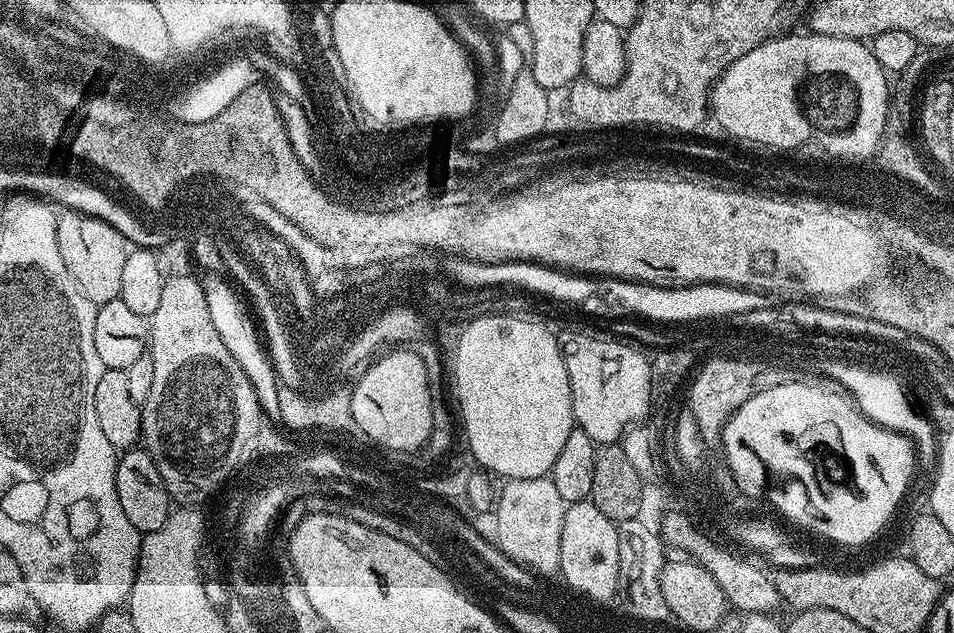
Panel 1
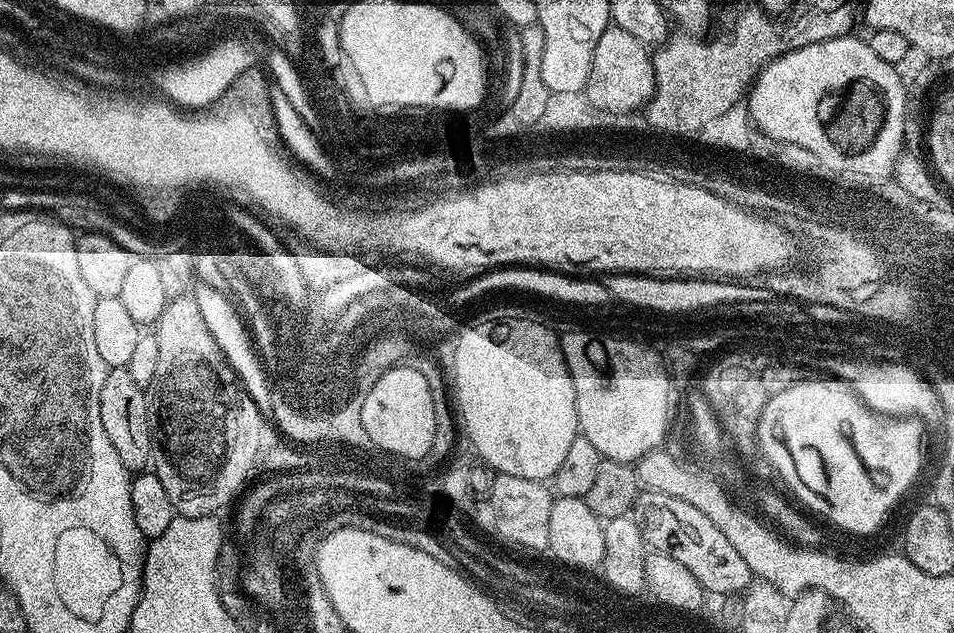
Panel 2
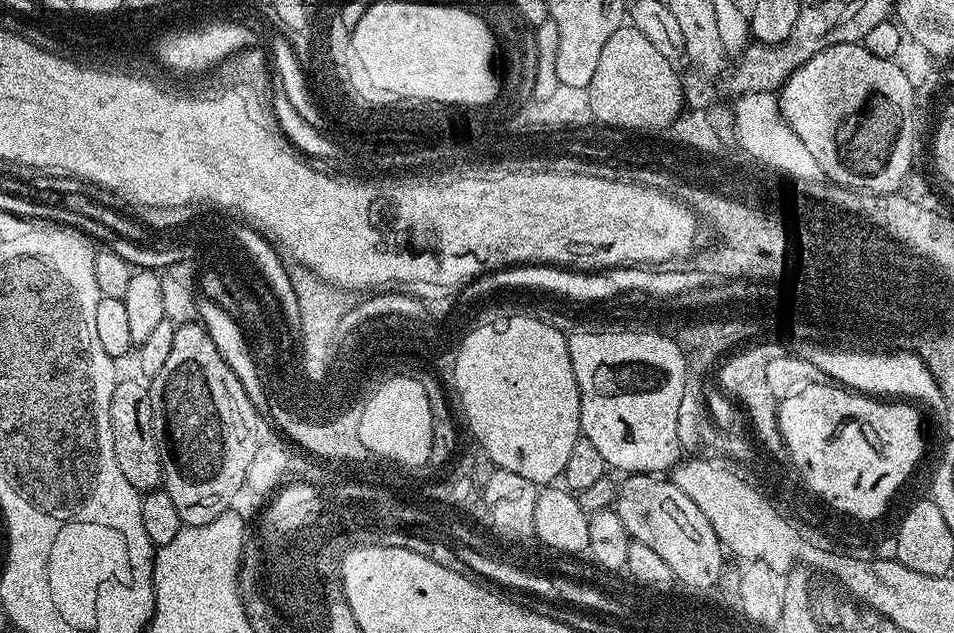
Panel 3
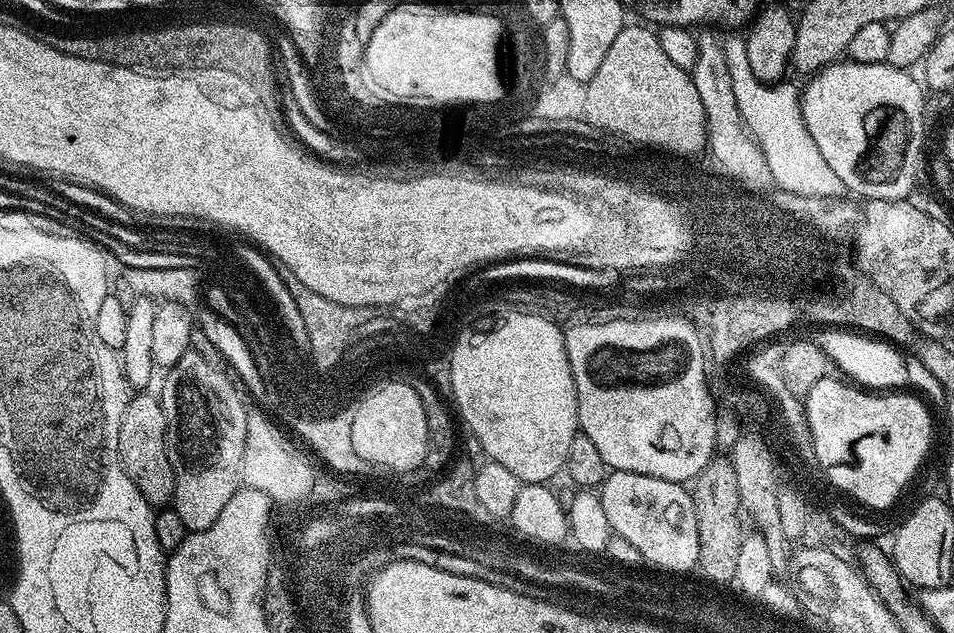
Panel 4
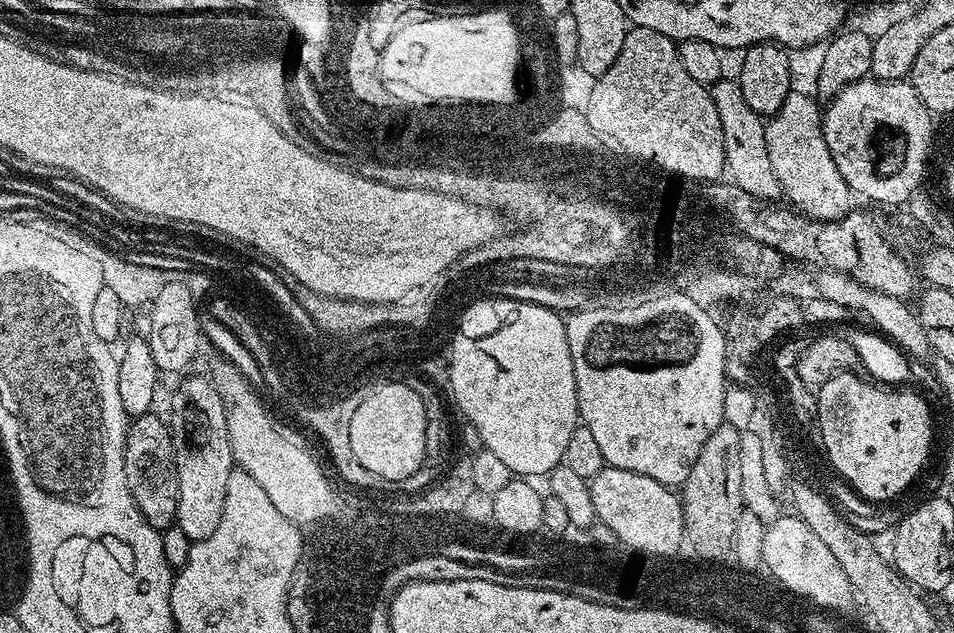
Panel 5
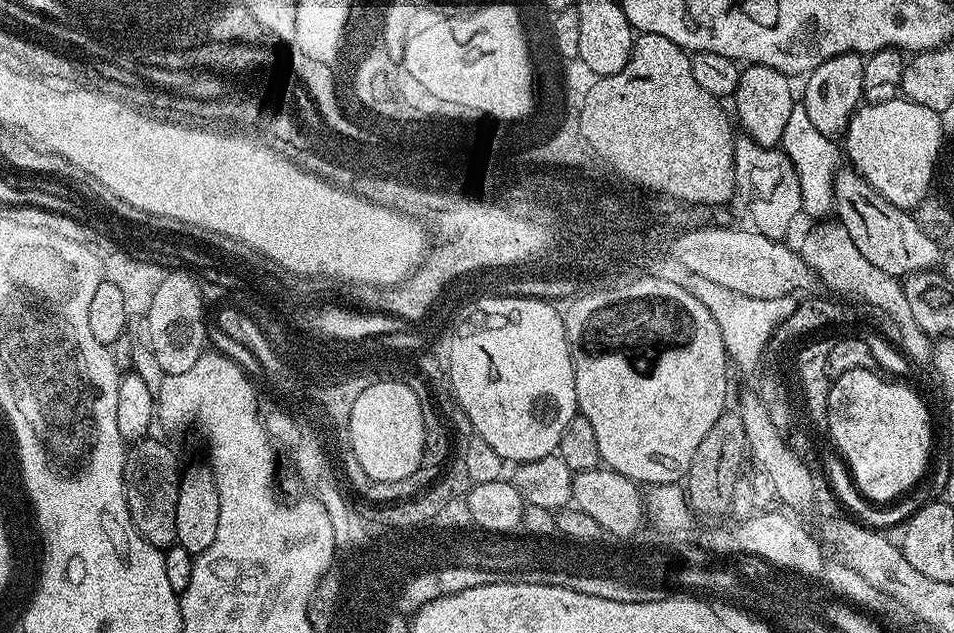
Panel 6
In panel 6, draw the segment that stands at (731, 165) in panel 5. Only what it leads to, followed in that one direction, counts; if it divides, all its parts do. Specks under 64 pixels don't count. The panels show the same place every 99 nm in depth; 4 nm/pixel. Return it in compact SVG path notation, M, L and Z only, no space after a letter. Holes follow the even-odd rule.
M740 138L736 140L734 146L734 170L736 171L736 192L738 200L744 203L744 208L748 211L748 216L752 219L751 227L766 238L783 241L786 234L792 228L792 223L796 220L796 215L801 215L800 207L800 183L798 174L790 162L790 158L779 147L764 148L753 139Z

